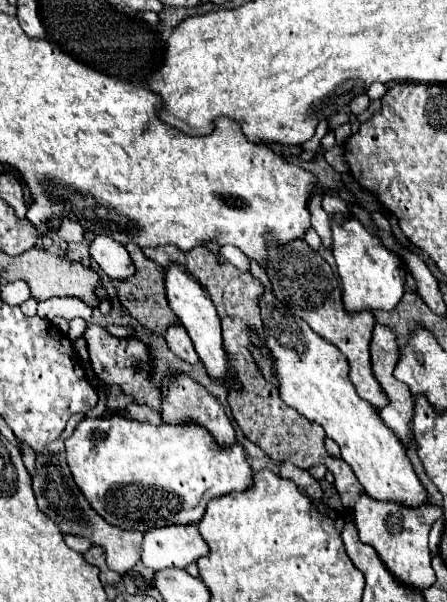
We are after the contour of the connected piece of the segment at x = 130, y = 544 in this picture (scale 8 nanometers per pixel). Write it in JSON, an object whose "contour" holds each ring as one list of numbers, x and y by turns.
{"contour":[[83,414,73,416,67,422,65,432,61,434,59,440,51,442,45,446,45,450,41,450,41,454,37,454,35,458,35,472,31,476,31,486,37,498,37,504,41,508,41,512,45,512,59,528,63,534,73,534,73,536,83,536,87,538,91,544,101,546,105,550,105,558,107,558,107,566,125,576,139,560,141,560,141,540,143,534,139,532,125,532,117,526,111,526,109,522,105,522,87,502,87,498,81,494,81,490,77,488,71,470,67,466,67,458,65,458,65,440,73,434,75,426,83,420]]}

